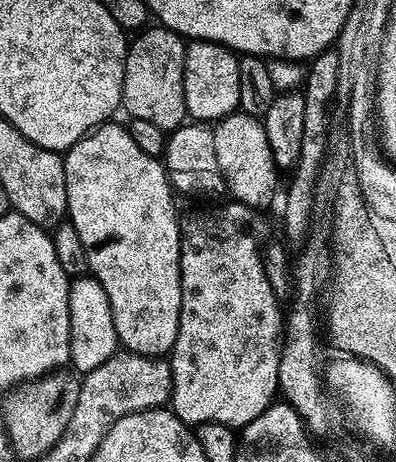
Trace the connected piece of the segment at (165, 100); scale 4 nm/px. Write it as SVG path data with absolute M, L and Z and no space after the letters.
M163 27L145 28L137 32L129 40L128 54L124 60L124 78L122 79L122 95L120 103L123 112L129 113L129 118L146 119L146 123L154 123L154 127L162 127L166 131L173 131L185 124L188 112L184 98L184 51L185 38L179 33Z

